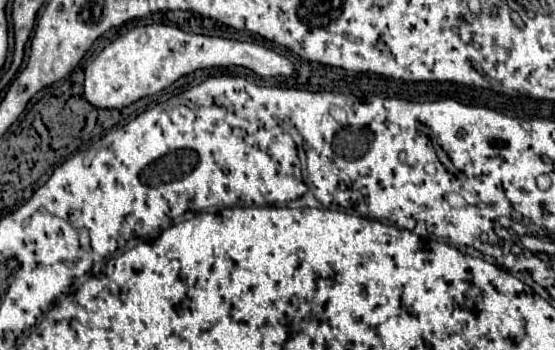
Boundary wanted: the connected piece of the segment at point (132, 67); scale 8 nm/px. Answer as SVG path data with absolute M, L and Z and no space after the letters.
M153 23L131 29L129 35L115 39L97 55L97 59L85 69L85 97L99 109L121 109L139 101L141 97L169 87L179 77L189 75L197 69L227 65L247 67L261 77L297 75L293 63L287 57L267 47L223 37L191 35L172 24Z

